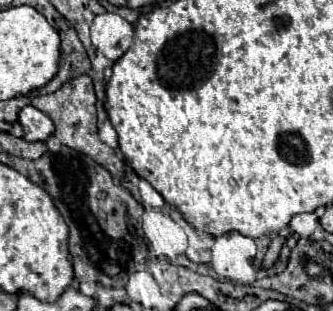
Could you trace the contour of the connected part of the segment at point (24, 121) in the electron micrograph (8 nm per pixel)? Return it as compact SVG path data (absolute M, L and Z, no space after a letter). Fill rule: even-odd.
M26 105L20 111L18 123L24 129L26 141L46 141L54 133L54 123L50 121L50 117L46 117L46 113L42 113L40 109L34 109L32 105Z

